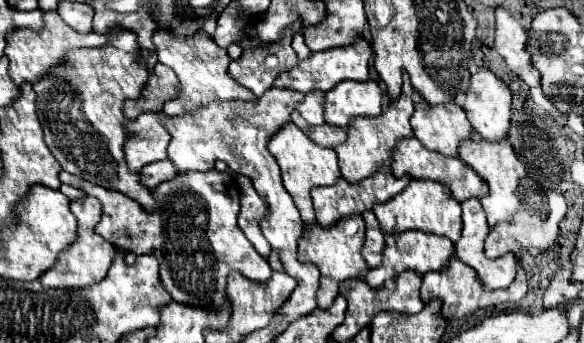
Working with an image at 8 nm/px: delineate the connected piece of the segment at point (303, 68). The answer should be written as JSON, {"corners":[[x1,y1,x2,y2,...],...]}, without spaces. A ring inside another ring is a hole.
{"corners":[[357,40,351,46,345,48,335,48,335,50,323,50,323,52,313,52,307,60,301,60,295,70,281,74,275,80,275,88,287,88,287,90,297,90,303,94,309,92,329,92,333,90,339,82,343,80,357,80,357,82,367,82,369,80,369,58,371,58,371,48,367,40]]}

